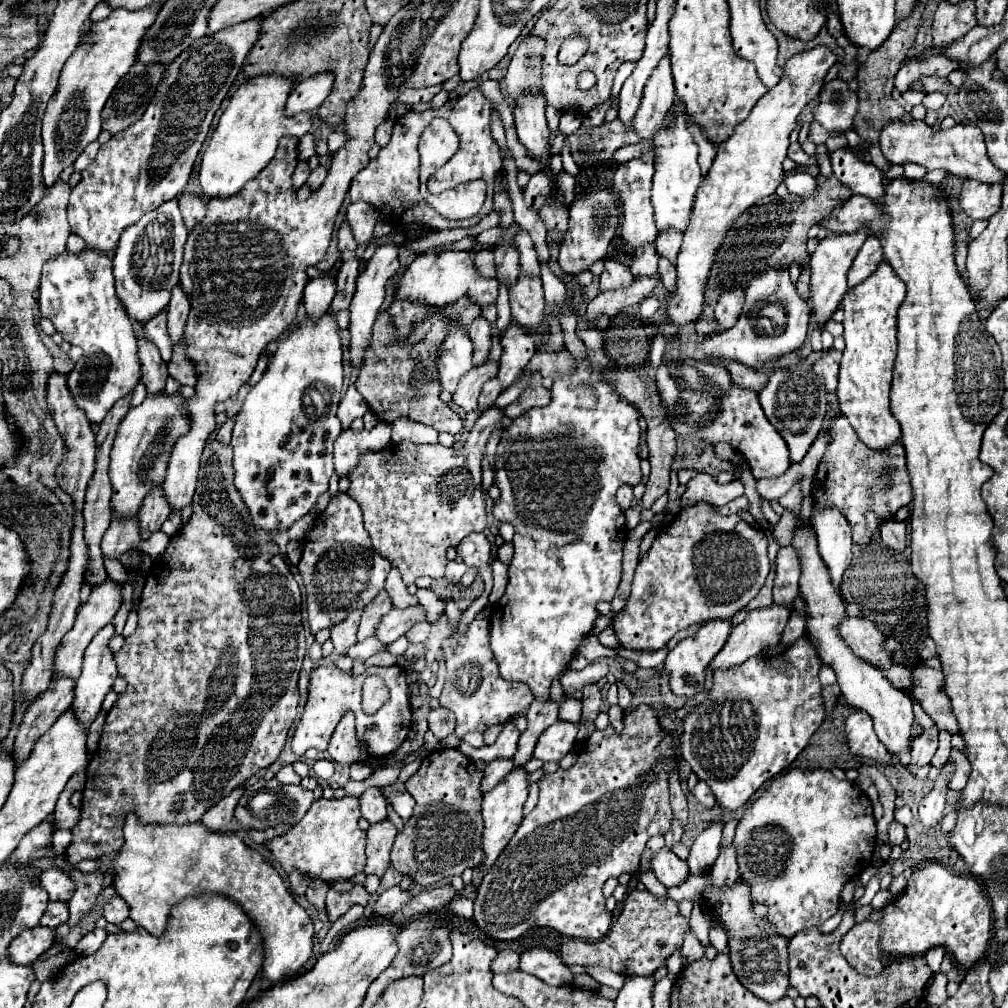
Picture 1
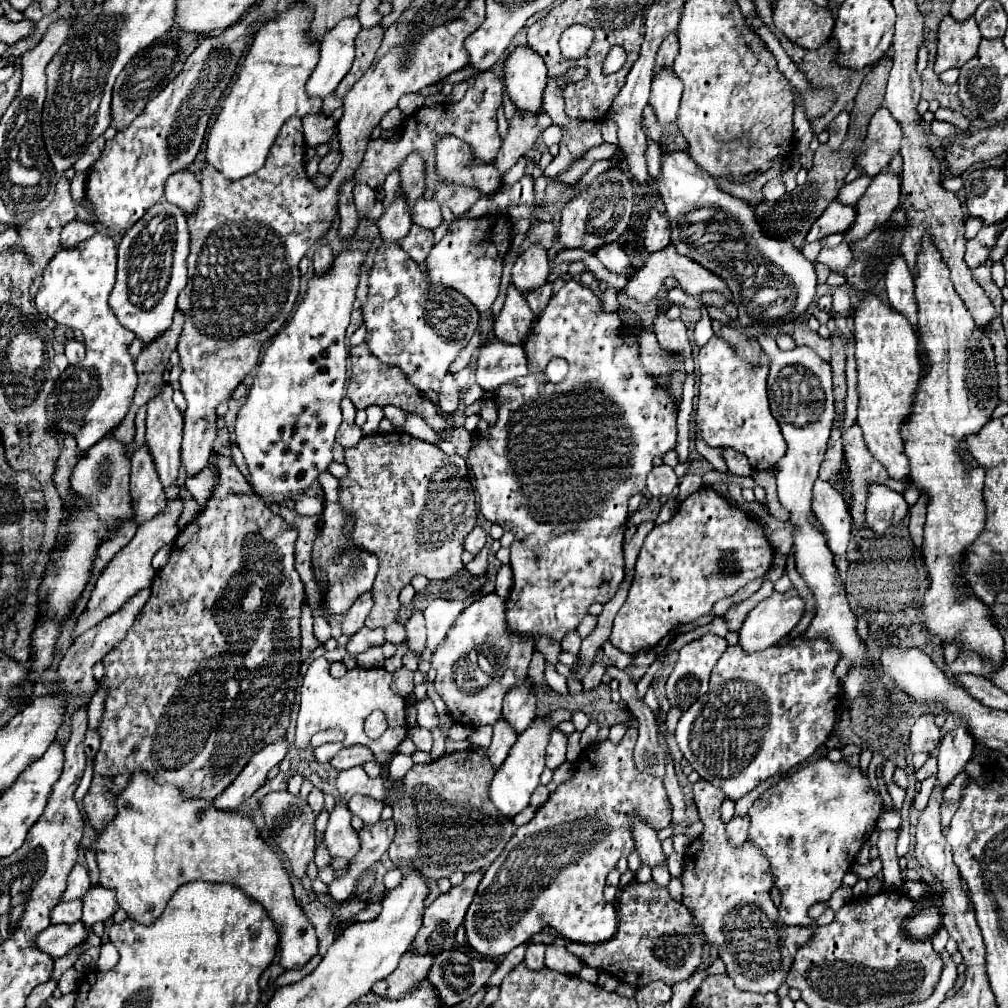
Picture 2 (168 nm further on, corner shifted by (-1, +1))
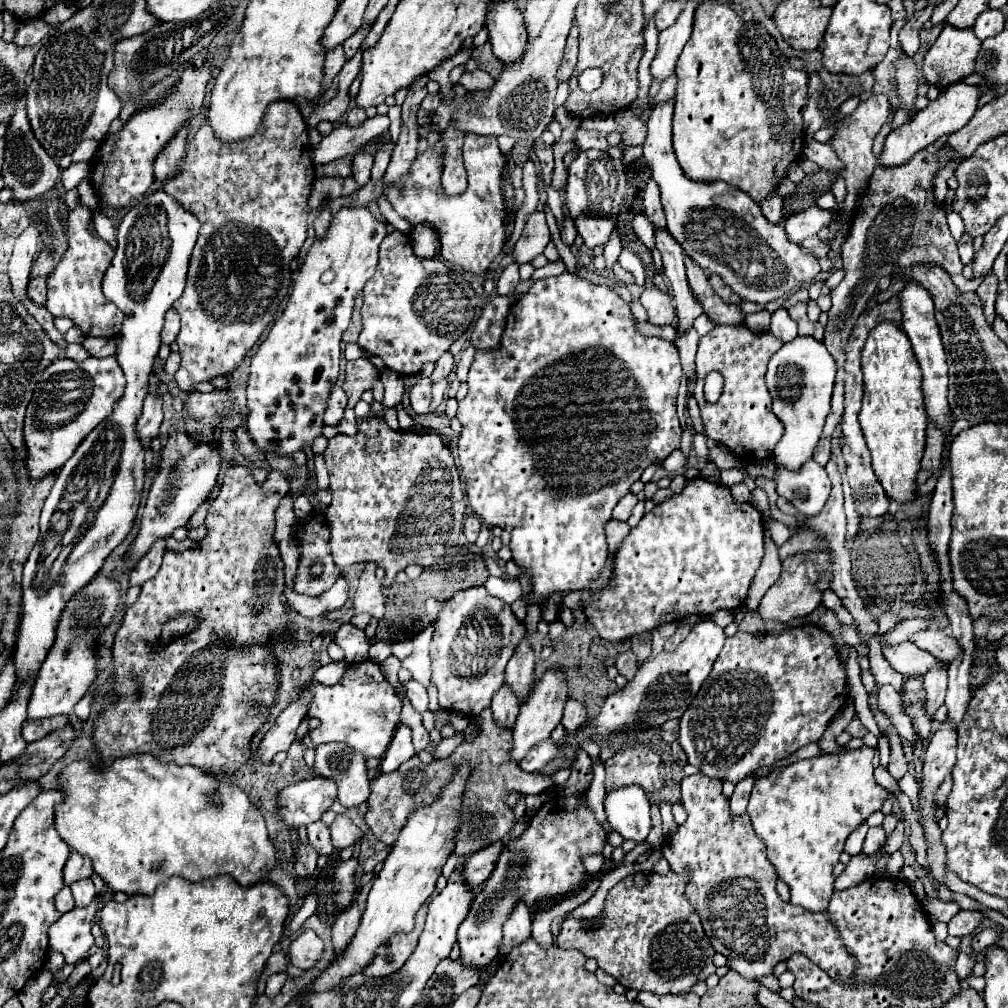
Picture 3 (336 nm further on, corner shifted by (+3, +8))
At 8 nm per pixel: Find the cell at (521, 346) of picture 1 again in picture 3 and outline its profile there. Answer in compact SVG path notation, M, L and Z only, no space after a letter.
M509 264L509 266L501 272L501 278L499 278L499 282L497 282L497 294L499 294L499 296L507 296L507 300L511 300L511 304L513 304L513 302L515 302L513 290L515 290L517 284L519 284L519 266Z

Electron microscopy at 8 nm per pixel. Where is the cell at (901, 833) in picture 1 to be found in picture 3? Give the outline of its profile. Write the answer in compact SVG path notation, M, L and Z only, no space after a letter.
M875 826L875 828L869 828L867 832L867 838L865 838L865 844L863 844L863 852L865 854L873 854L877 852L883 844L885 844L885 830L883 826Z

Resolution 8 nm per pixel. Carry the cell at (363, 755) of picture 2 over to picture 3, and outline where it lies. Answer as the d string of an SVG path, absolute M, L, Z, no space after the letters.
M331 742L317 746L313 772L337 782L339 802L345 808L357 808L371 794L365 758L345 744Z

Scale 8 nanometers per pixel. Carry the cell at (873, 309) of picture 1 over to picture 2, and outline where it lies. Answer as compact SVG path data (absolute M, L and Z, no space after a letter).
M867 295L853 317L857 341L857 371L859 371L859 417L857 425L863 429L865 443L875 459L879 459L891 479L909 477L909 457L903 451L901 425L911 415L915 391L921 375L921 361L917 353L917 337L911 323L885 305L875 295Z

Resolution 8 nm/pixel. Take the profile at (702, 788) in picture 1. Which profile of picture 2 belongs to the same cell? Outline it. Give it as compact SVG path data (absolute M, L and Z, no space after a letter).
M699 779L693 785L693 799L703 823L703 833L695 839L683 857L683 893L681 903L693 913L701 925L709 945L717 947L727 975L743 991L771 993L777 991L787 977L795 953L815 931L811 927L791 927L781 923L779 911L771 901L773 875L767 857L753 843L731 845L725 835L719 807L725 799L723 791Z

